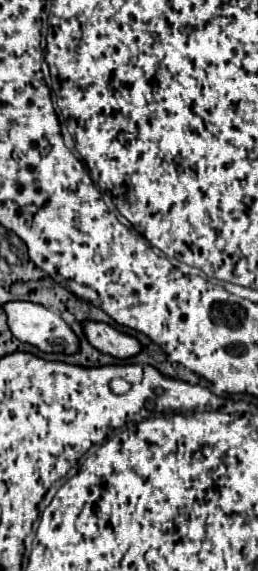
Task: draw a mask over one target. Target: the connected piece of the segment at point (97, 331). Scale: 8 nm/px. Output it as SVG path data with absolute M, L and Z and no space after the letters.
M86 321L84 323L84 333L88 337L88 341L102 353L112 355L116 359L130 359L134 355L138 355L142 351L142 345L138 339L124 335L120 331L116 331L114 327L106 325L106 323L94 323L94 321Z

